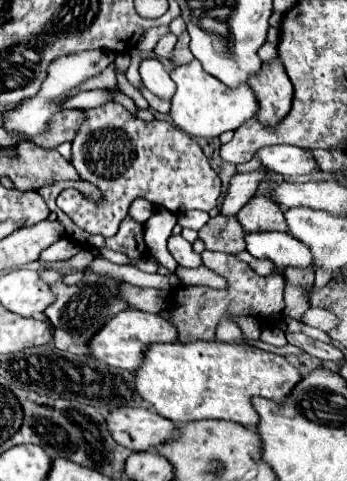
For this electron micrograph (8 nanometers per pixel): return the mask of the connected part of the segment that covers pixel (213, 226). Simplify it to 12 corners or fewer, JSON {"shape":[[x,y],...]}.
{"shape":[[217,214],[201,230],[207,250],[239,254],[244,231],[237,218]]}

